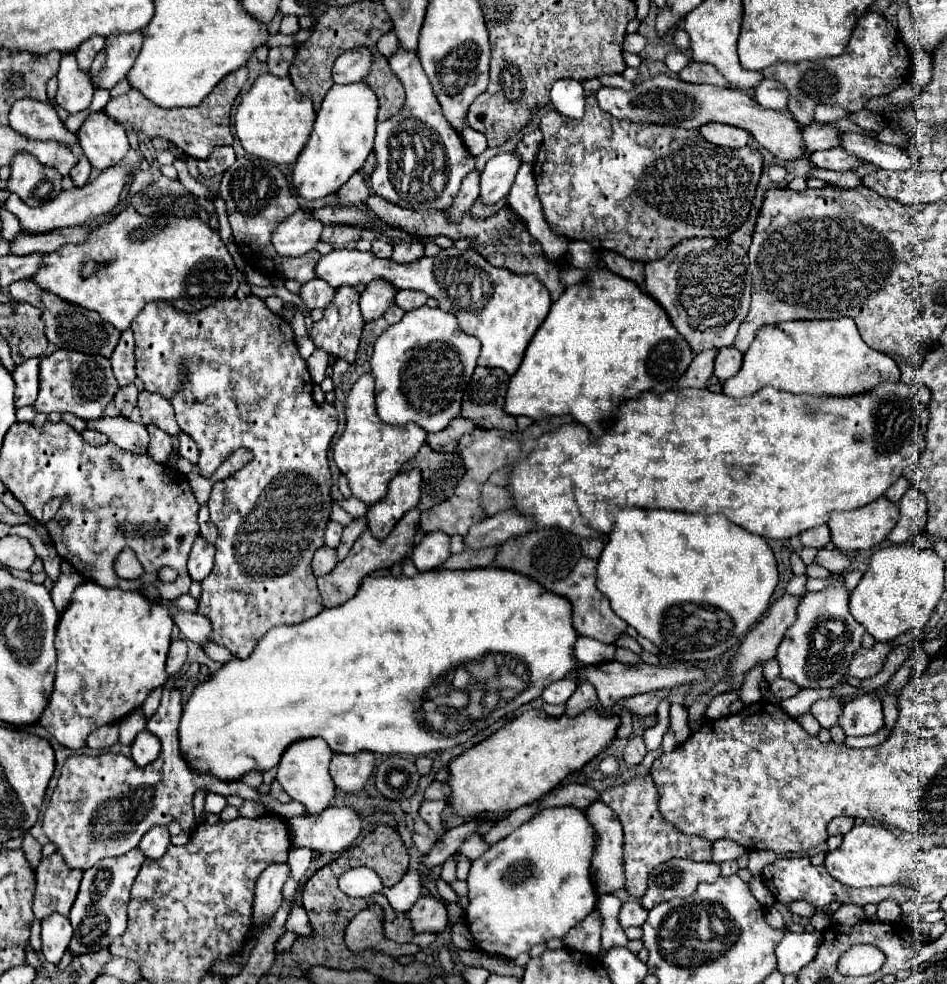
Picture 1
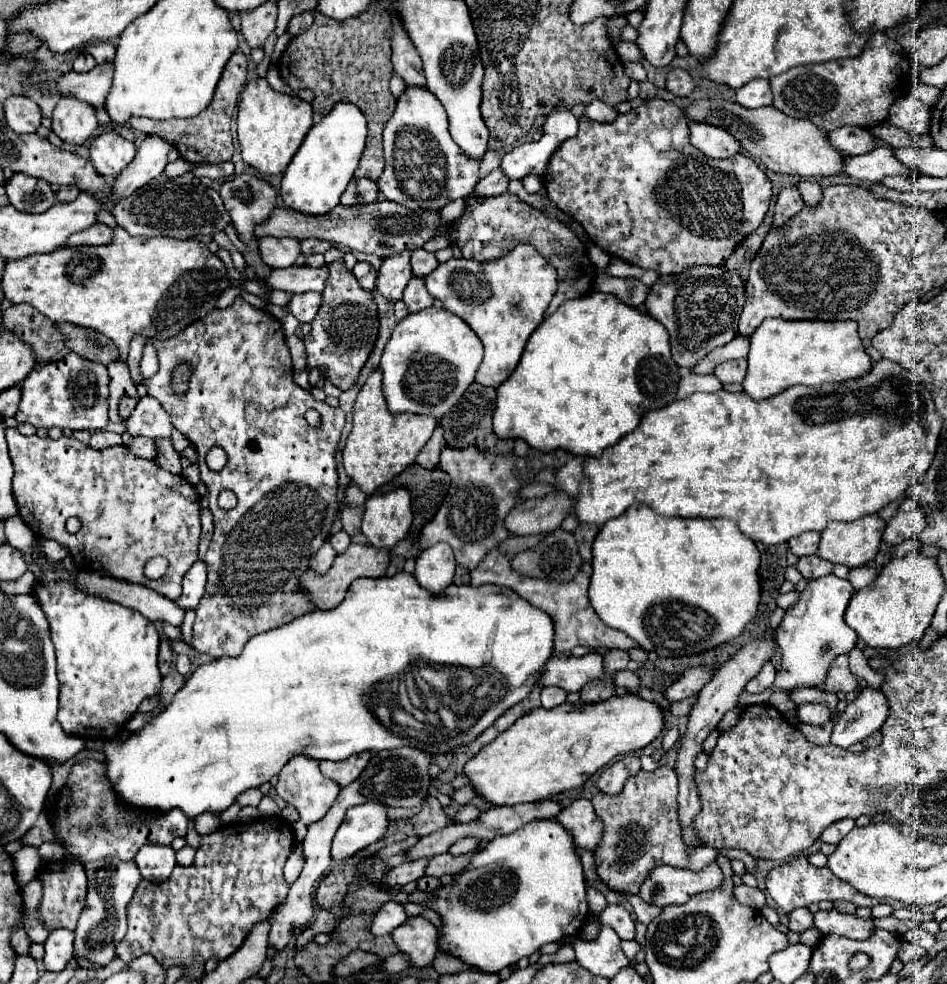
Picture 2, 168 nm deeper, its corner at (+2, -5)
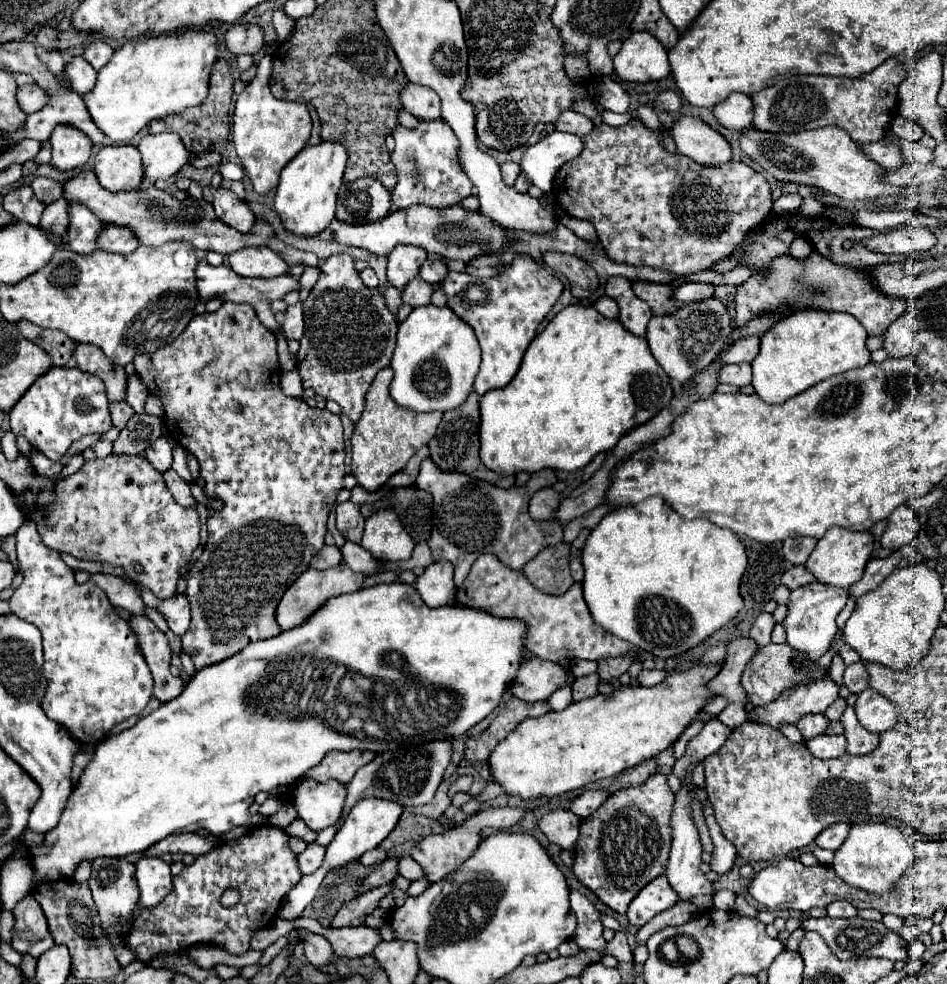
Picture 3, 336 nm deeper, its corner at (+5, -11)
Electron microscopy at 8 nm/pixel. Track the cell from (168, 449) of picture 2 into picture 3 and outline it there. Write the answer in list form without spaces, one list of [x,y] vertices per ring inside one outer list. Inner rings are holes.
[[[167,470],[163,476],[165,476],[167,488],[171,490],[173,498],[175,498],[183,508],[195,508],[195,506],[197,506],[195,498],[191,496],[191,488],[189,488],[189,484],[187,484],[183,478],[179,478],[173,470]]]

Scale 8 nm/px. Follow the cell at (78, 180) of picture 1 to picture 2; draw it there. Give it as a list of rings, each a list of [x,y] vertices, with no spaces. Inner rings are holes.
[[[62,186],[60,192],[56,194],[56,198],[62,200],[62,202],[72,202],[72,200],[78,198],[78,194],[80,194],[78,186]]]

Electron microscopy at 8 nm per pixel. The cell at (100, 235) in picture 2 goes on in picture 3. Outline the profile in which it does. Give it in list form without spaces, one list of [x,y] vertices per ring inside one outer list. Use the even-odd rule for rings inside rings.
[[[109,224],[99,236],[99,248],[109,250],[109,252],[127,254],[127,252],[133,252],[139,248],[139,240],[135,240],[135,238],[137,236],[133,234],[133,230]]]

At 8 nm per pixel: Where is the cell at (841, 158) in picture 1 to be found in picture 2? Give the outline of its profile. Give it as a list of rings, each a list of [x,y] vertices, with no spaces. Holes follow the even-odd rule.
[[[874,148],[866,154],[848,156],[844,160],[842,174],[858,180],[880,182],[884,176],[894,176],[894,174],[908,176],[908,174],[916,174],[916,170],[910,170],[904,164],[900,164],[894,158],[892,148]]]

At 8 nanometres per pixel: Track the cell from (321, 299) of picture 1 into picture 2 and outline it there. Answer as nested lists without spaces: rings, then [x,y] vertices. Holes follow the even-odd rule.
[[[304,292],[304,294],[294,294],[288,310],[300,320],[300,322],[312,322],[314,316],[318,314],[318,308],[322,304],[322,294],[320,292]]]

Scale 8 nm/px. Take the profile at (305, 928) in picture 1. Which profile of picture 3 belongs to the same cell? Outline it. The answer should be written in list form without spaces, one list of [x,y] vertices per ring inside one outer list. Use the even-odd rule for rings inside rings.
[[[299,920],[299,922],[303,924],[303,928],[309,928],[311,932],[319,932],[321,936],[325,936],[331,942],[333,952],[345,958],[367,956],[381,940],[377,930],[369,926],[347,926],[347,928],[333,930],[333,928],[319,926],[315,920]]]

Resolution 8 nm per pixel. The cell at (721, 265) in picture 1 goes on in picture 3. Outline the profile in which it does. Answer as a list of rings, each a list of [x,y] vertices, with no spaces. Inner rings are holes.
[[[707,298],[701,302],[689,302],[675,316],[653,316],[647,326],[647,342],[651,354],[667,376],[679,384],[689,382],[695,374],[705,370],[723,346],[723,340],[731,334],[733,320],[727,308],[717,298]]]

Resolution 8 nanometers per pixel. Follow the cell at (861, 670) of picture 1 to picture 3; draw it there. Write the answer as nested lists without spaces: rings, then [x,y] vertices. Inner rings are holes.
[[[827,676],[809,686],[795,686],[783,692],[779,700],[767,706],[755,706],[747,710],[751,722],[769,724],[781,728],[781,724],[797,724],[797,720],[809,712],[825,712],[829,704],[839,698],[839,686]]]

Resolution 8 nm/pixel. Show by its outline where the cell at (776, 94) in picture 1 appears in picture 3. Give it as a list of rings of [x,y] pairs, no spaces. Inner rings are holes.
[[[735,92],[735,94],[727,96],[727,100],[723,100],[723,102],[717,104],[713,108],[713,114],[715,114],[717,122],[721,126],[725,126],[727,130],[743,132],[743,130],[751,128],[753,104],[751,104],[751,98],[747,94]]]

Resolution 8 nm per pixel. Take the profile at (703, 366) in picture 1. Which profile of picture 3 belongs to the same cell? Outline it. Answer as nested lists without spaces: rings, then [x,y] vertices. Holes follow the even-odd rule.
[[[747,338],[747,340],[737,340],[731,348],[725,350],[723,362],[725,364],[737,364],[737,362],[753,362],[753,358],[759,354],[759,338]]]

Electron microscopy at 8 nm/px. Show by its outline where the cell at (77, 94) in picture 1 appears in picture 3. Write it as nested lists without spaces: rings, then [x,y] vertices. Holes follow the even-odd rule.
[[[55,128],[51,134],[51,148],[53,148],[53,158],[51,166],[59,172],[83,168],[91,156],[91,142],[89,138],[71,128]]]

